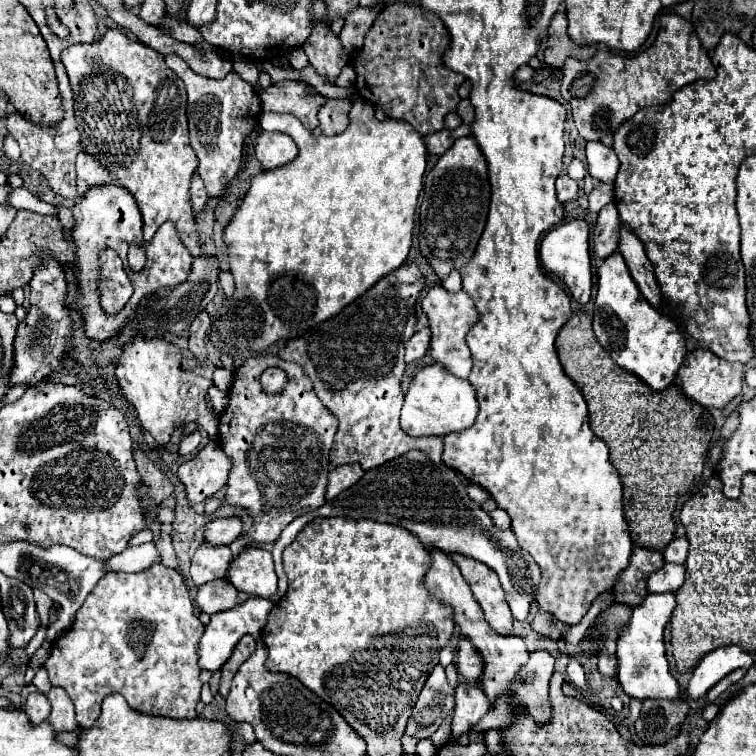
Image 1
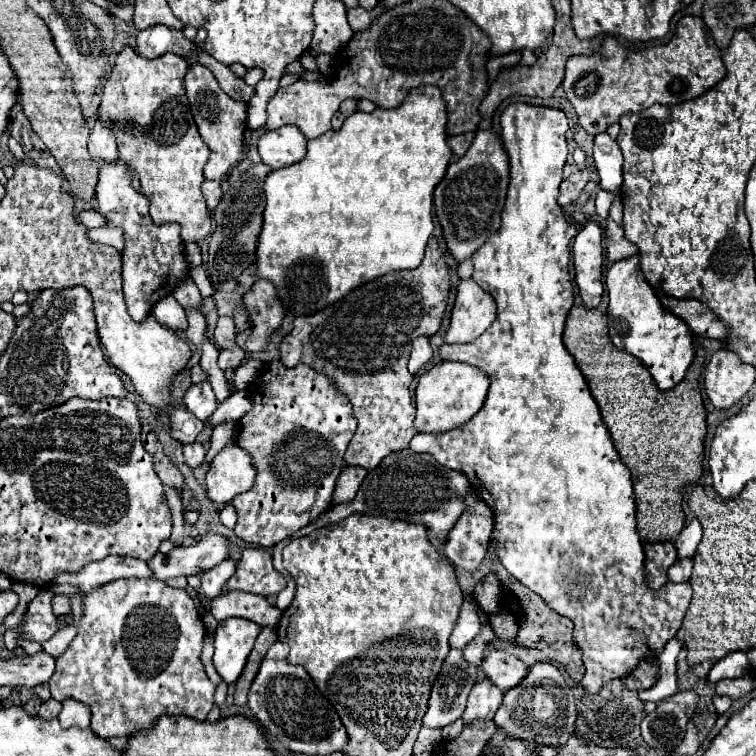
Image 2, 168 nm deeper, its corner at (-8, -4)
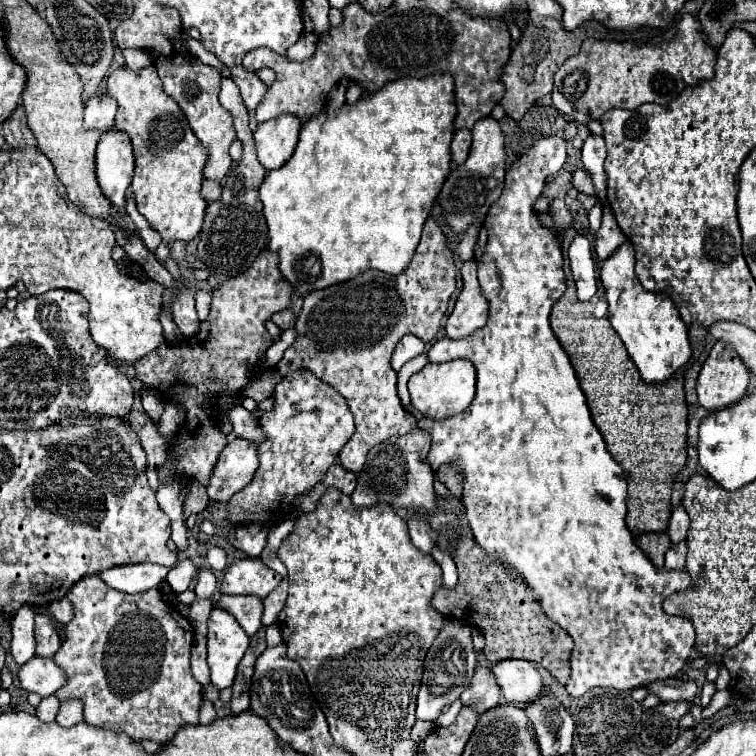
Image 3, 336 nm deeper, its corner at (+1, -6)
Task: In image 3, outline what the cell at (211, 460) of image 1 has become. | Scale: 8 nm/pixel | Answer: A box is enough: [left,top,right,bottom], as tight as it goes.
[207,439,257,503]

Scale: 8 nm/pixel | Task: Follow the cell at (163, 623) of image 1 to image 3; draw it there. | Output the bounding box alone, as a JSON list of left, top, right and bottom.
[53,575,201,743]

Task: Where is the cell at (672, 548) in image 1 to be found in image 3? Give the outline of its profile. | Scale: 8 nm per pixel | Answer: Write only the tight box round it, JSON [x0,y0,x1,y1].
[667,507,689,543]

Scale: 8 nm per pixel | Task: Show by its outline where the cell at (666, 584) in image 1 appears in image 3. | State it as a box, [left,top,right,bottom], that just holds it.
[665,543,687,571]

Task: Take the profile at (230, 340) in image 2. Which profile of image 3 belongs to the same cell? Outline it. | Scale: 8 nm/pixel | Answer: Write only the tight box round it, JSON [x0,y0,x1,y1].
[195,291,211,321]

